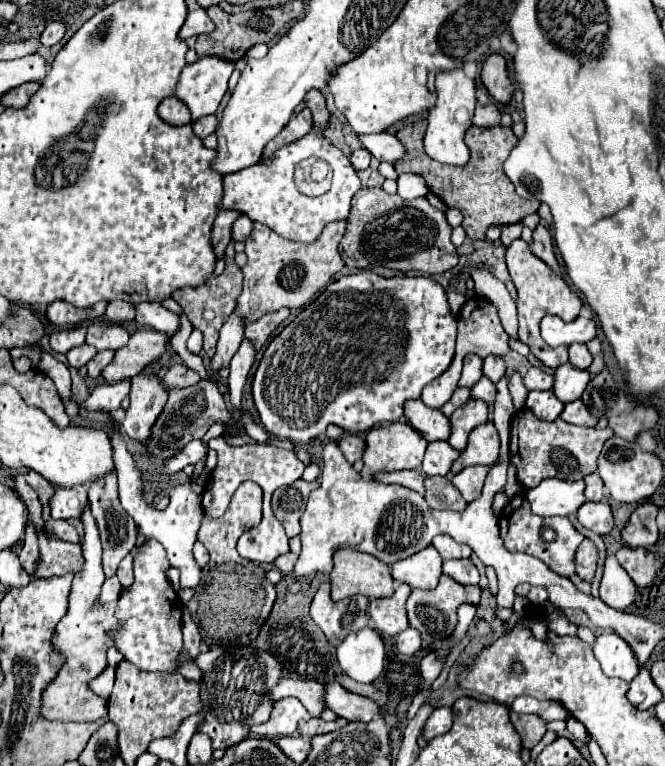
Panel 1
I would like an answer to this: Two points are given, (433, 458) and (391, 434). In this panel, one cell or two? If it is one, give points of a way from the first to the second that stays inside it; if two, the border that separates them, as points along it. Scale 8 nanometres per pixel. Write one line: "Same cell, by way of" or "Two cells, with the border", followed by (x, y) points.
Two cells, with the border (420, 471), (422, 466), (422, 459), (424, 458), (424, 453), (426, 452), (426, 447), (428, 446), (429, 442)

